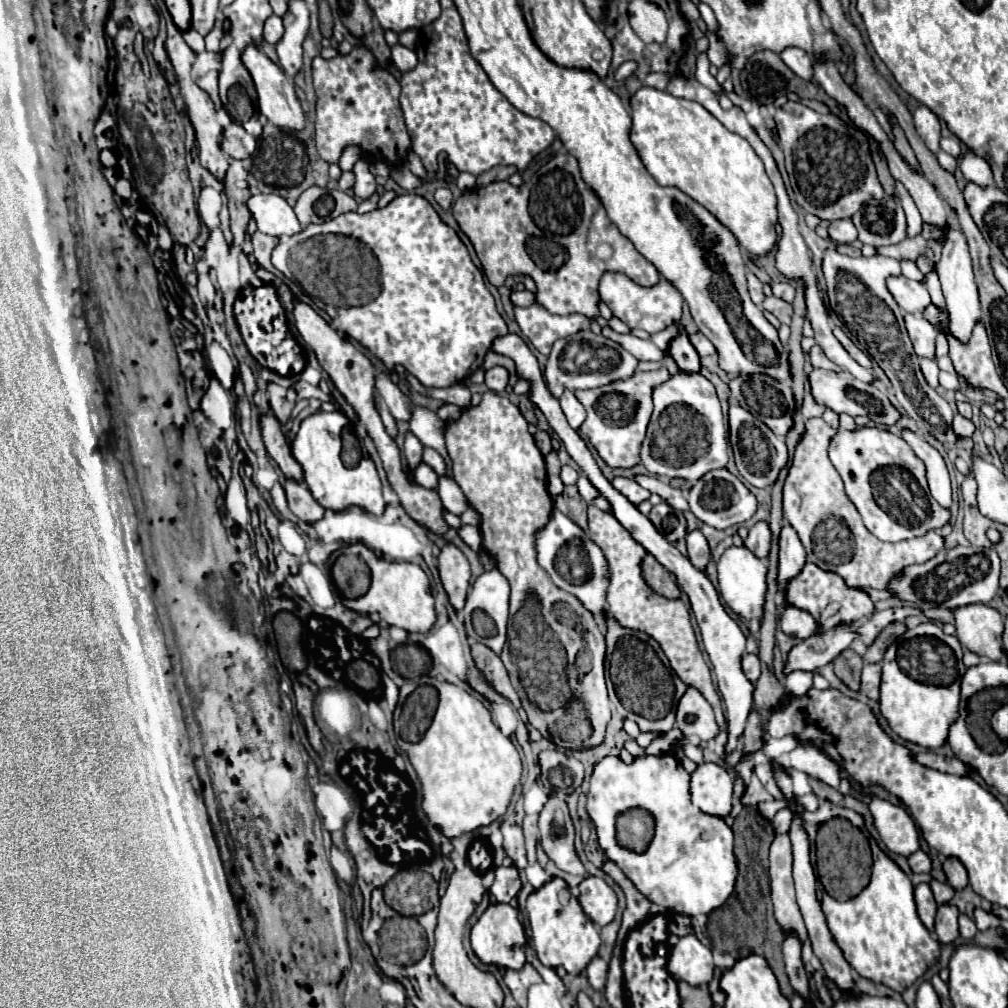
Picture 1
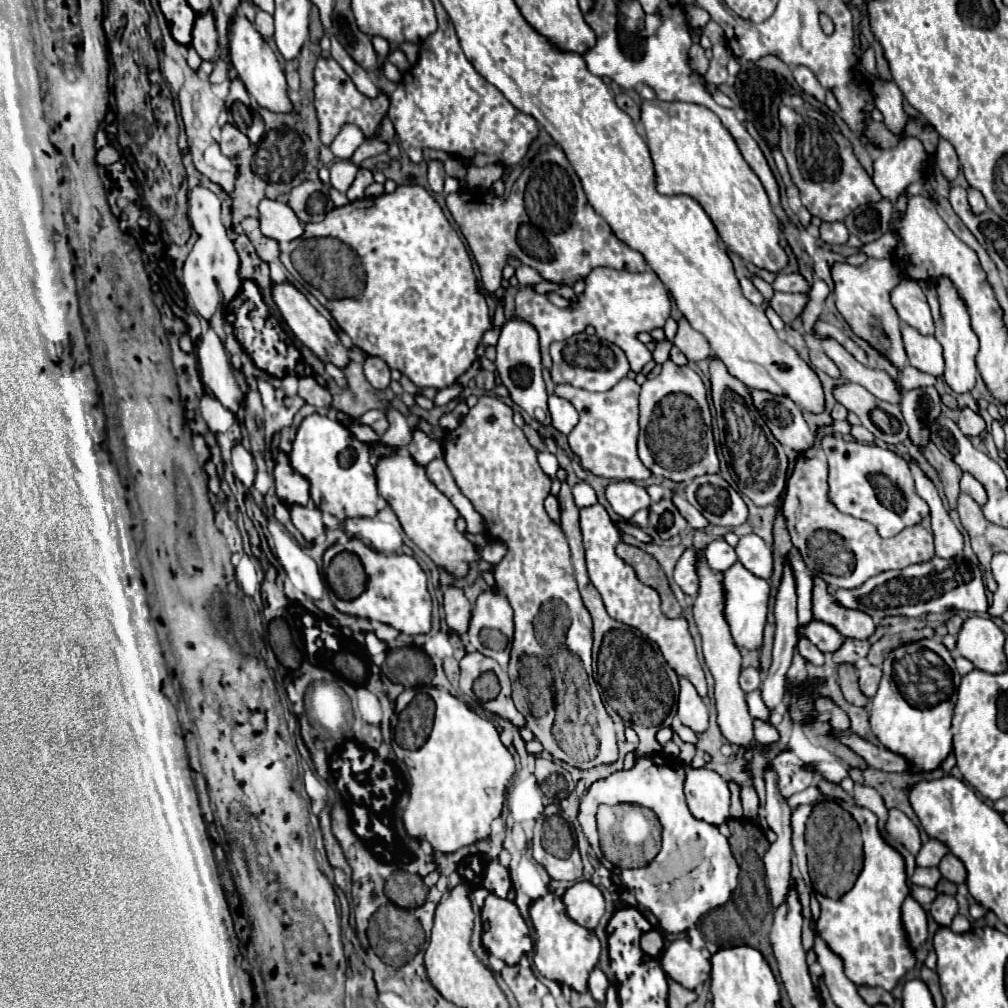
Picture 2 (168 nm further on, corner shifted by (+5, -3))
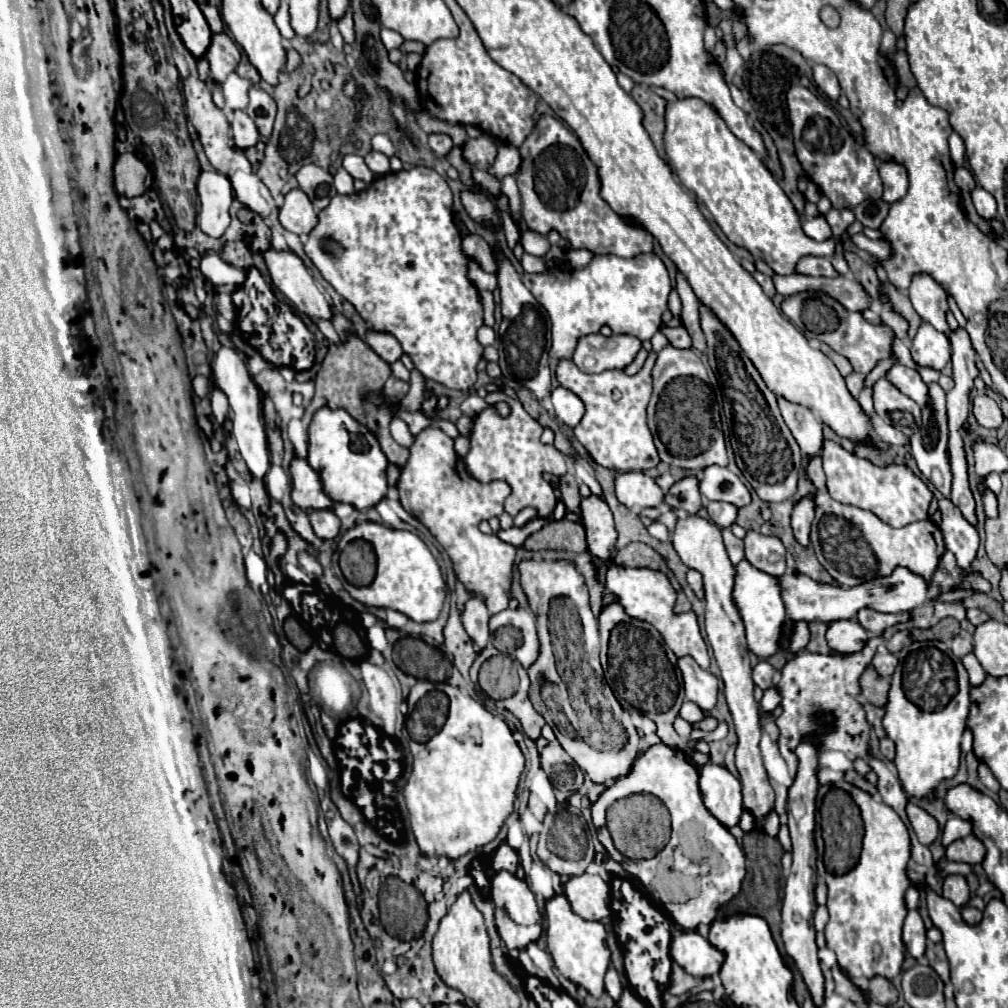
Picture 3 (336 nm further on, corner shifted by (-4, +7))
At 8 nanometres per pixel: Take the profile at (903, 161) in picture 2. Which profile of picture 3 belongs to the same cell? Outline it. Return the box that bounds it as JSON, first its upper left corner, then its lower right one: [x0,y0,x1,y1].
[879,161,909,203]

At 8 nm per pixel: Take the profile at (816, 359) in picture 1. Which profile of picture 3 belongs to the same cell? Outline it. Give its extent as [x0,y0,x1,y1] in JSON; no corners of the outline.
[819,343,853,377]

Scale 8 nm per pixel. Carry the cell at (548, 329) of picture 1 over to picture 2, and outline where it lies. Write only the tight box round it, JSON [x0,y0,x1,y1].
[516,267,670,373]

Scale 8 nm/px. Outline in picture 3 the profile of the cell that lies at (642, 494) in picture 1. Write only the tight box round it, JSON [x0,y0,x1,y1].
[615,471,665,509]

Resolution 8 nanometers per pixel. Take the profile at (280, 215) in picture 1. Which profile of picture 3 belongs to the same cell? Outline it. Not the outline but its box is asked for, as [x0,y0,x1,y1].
[279,189,319,235]

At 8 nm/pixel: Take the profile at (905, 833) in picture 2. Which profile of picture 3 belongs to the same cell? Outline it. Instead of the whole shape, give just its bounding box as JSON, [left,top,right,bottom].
[907,803,939,845]

